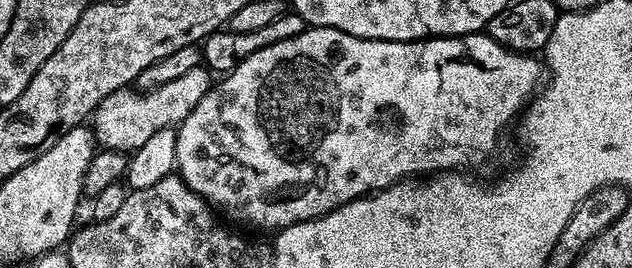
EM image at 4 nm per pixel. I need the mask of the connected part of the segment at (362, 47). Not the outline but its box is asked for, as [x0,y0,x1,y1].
[176,27,542,231]

